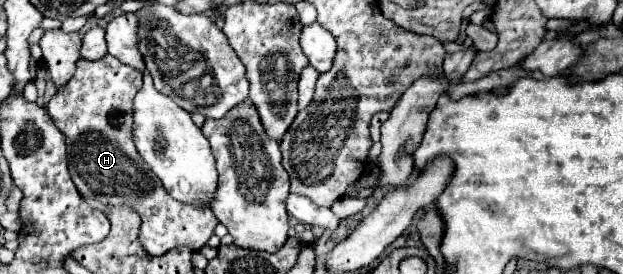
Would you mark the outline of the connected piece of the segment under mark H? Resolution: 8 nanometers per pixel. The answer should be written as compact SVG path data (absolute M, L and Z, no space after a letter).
M111 54L93 62L79 60L73 78L65 86L59 86L55 96L49 100L47 112L53 118L55 126L67 138L69 174L83 198L109 206L129 206L137 210L137 214L141 216L139 242L151 256L161 256L177 246L199 250L213 236L213 230L219 222L215 214L209 210L209 206L199 206L199 208L185 206L183 202L169 198L167 190L161 186L161 180L149 170L149 166L145 166L143 158L137 154L133 142L133 98L141 88L141 84L143 84L143 74L139 70L133 70L131 66L125 66L123 62L117 62L117 58L113 58Z

